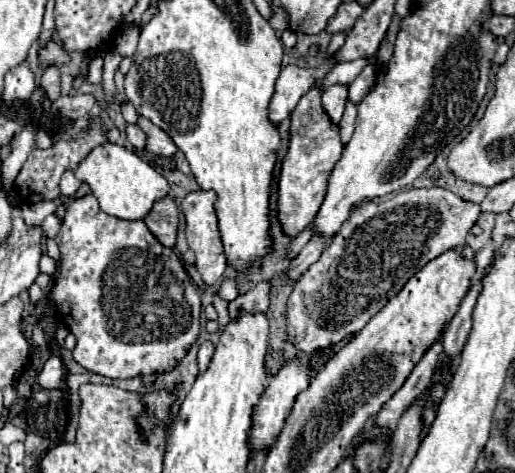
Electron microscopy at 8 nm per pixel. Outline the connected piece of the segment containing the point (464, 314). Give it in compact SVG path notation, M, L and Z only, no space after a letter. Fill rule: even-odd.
M478 282L466 294L458 312L454 314L454 318L450 320L450 324L444 330L444 356L450 356L450 360L454 360L454 364L458 360L458 356L464 348L464 342L468 338L468 332L472 328L472 310L474 310L474 304L476 304L480 290L482 290L482 282Z

